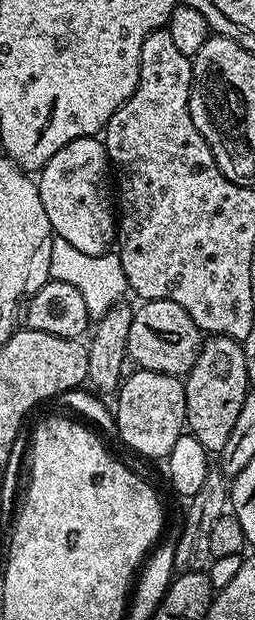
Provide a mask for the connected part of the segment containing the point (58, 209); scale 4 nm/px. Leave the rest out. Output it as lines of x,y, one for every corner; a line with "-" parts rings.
97,137
77,138
64,144
64,148
60,148
60,152
42,166
36,181
44,212
48,212
48,224
52,224
57,237
68,240
68,244
75,246
79,252
88,252
88,256
100,256
115,245
116,198
112,193
112,167
105,141

